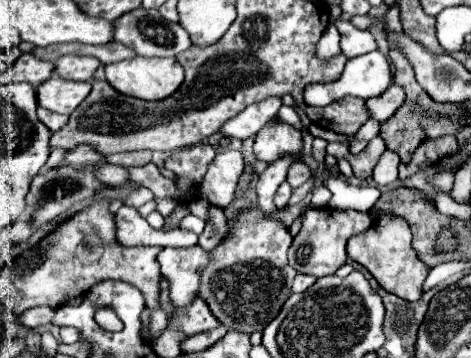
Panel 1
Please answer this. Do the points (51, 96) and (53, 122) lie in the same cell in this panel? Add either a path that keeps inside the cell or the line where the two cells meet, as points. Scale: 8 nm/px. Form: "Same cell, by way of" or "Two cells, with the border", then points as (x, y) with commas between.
Two cells, with the border (38, 106), (46, 108), (46, 110), (49, 110), (50, 112), (66, 115), (67, 117), (69, 117)

